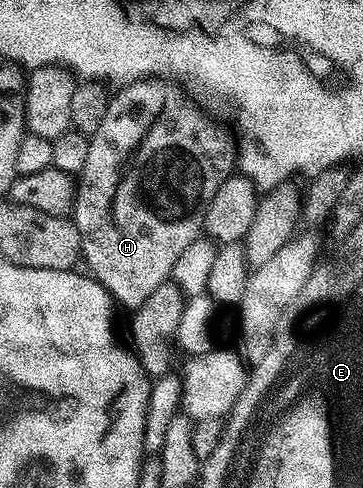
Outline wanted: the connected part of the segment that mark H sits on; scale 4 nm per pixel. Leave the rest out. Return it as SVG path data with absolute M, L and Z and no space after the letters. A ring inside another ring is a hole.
M162 80L162 100L160 106L156 110L156 114L150 118L150 122L146 124L146 128L142 130L142 134L138 136L138 140L124 152L124 156L120 158L120 162L116 164L116 172L110 170L114 168L116 156L110 154L108 150L102 150L98 146L93 146L88 141L88 158L84 160L84 168L81 174L76 178L76 189L74 191L74 208L72 211L72 221L74 230L78 233L78 249L80 251L81 261L86 261L85 269L88 271L89 277L103 287L106 294L110 296L115 303L118 302L122 306L130 306L136 308L140 303L148 298L160 286L167 285L168 279L173 275L176 260L180 258L180 252L184 252L184 248L188 248L190 242L195 241L196 235L200 230L200 222L197 217L190 218L199 213L207 202L212 200L214 193L220 188L223 181L232 174L236 166L236 142L233 137L230 138L217 126L213 117L207 116L175 83L169 80Z

